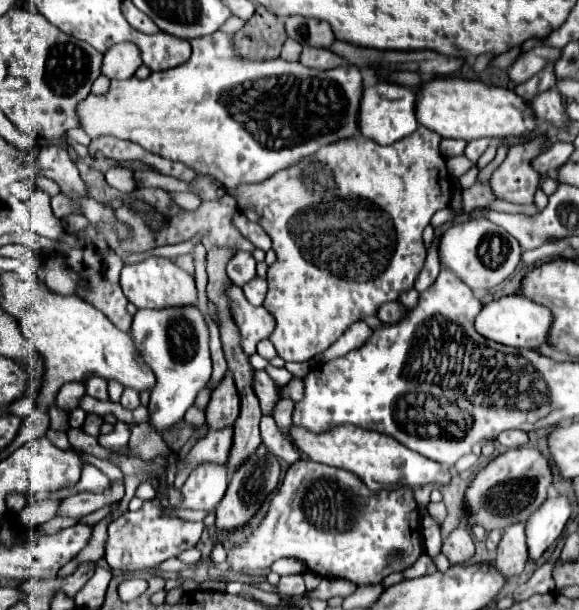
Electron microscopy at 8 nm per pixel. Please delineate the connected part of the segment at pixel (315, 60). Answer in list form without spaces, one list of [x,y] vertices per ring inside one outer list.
[[[304,46],[302,54],[300,54],[300,62],[308,68],[318,68],[318,70],[330,70],[342,64],[342,58],[326,48],[310,48]]]

